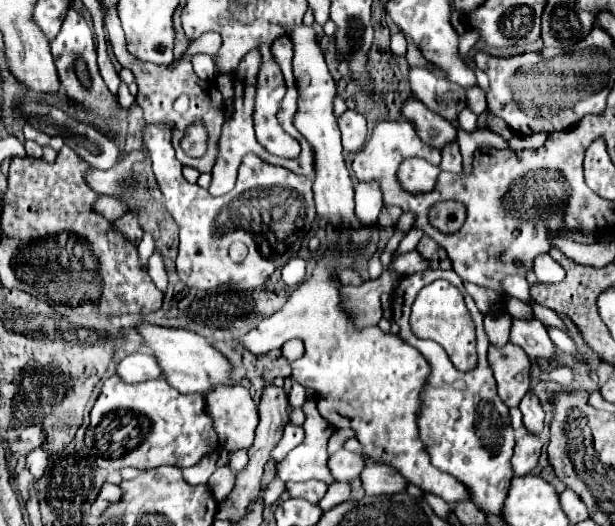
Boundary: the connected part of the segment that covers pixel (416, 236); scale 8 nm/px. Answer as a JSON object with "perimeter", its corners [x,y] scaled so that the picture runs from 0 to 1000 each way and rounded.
{"perimeter":[[[668,435],[668,439],[655,451],[655,458],[649,462],[649,470],[646,470],[646,477],[642,477],[639,492],[642,492],[646,485],[655,485],[655,481],[662,481],[662,477],[672,477],[672,473],[678,470],[678,462],[681,462],[681,454],[685,454],[685,451],[688,451],[685,435]]]}

